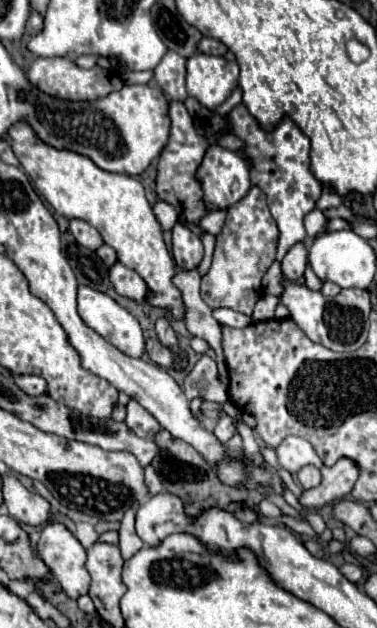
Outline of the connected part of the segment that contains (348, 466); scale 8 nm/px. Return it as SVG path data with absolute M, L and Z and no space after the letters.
M340 457L332 467L322 467L322 483L316 489L304 491L300 503L306 509L316 509L330 505L338 499L350 495L356 479L360 475L360 467L354 459Z

